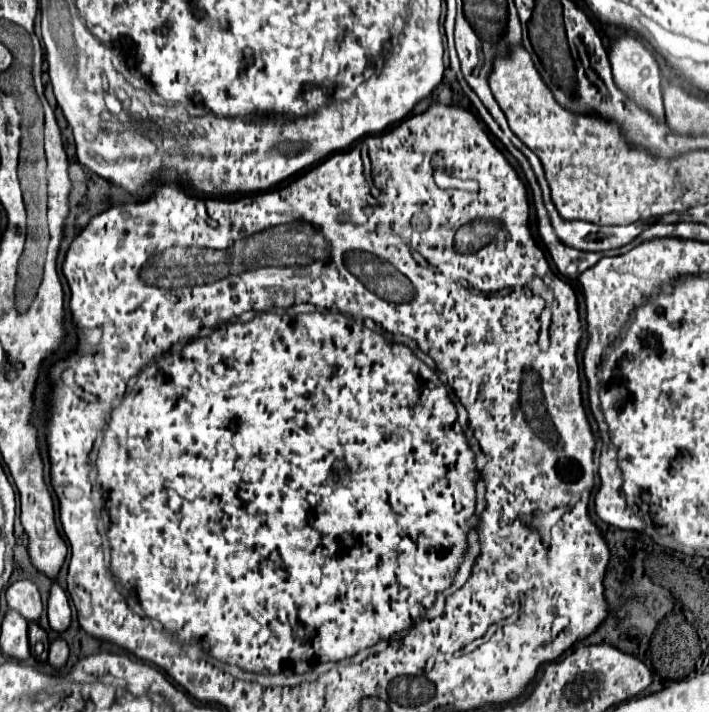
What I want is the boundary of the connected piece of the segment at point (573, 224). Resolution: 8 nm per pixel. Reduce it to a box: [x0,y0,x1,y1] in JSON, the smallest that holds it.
[545,195,647,251]

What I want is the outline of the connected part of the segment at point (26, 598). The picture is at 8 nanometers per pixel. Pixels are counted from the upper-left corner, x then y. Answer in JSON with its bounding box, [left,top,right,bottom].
[7,581,43,623]

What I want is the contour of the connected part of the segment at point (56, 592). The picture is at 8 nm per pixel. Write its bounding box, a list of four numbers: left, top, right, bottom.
[47,583,71,633]

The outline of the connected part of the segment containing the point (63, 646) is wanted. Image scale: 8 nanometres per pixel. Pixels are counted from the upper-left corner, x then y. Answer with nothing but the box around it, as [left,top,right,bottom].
[49,639,69,669]

